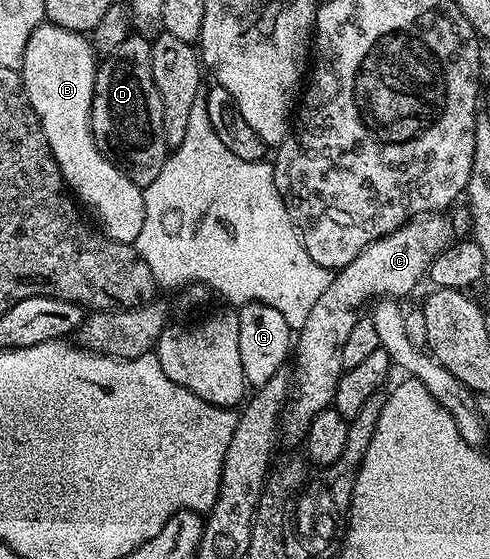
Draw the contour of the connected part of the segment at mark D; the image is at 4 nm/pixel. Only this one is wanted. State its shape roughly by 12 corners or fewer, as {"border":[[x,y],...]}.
{"border":[[152,44],[99,60],[94,141],[142,189],[170,154]]}

